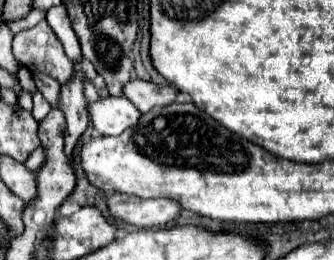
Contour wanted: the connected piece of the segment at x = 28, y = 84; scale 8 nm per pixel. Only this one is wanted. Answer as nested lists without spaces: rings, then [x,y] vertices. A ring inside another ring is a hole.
[[[22,66],[22,68],[20,68],[20,72],[18,72],[18,80],[20,80],[22,90],[26,90],[26,92],[30,92],[30,94],[34,94],[34,92],[36,92],[36,86],[34,86],[32,74],[30,74],[30,70],[26,70],[24,66]]]

